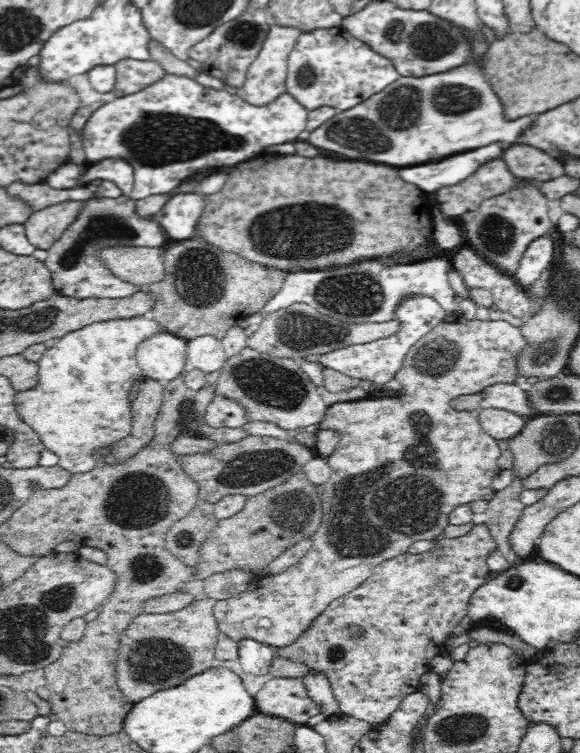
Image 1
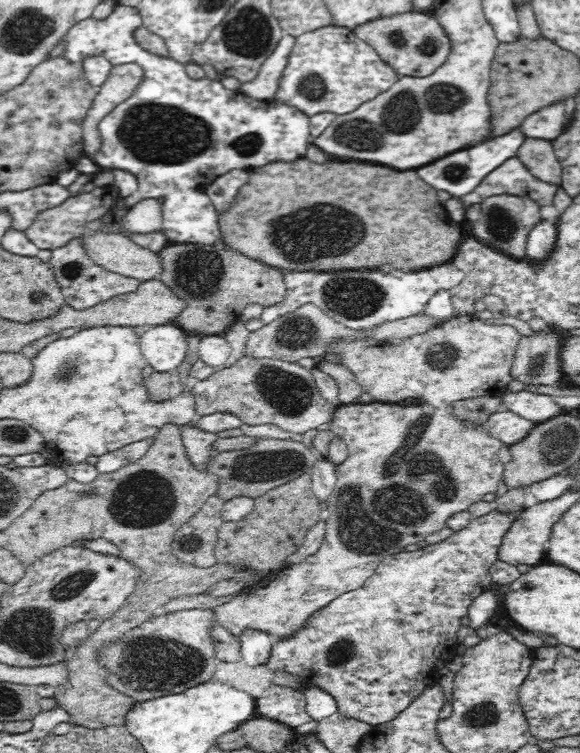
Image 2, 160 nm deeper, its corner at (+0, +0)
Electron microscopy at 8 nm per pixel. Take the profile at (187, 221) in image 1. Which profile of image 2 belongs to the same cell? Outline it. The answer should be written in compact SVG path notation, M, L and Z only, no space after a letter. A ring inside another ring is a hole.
M117 4L114 11L105 20L95 20L90 17L86 20L77 22L66 33L64 38L66 40L66 48L63 56L65 56L65 58L67 58L70 62L82 63L82 60L84 60L86 56L90 56L90 54L97 54L98 56L103 56L106 58L106 60L109 60L114 66L126 63L138 63L143 70L142 82L140 82L140 85L137 86L134 94L131 94L130 98L127 98L124 102L121 102L118 106L115 106L114 110L111 110L99 122L97 128L101 137L101 147L99 148L98 152L94 154L94 158L92 158L92 160L94 160L95 164L103 170L124 170L136 176L137 183L140 184L140 186L130 196L123 197L123 210L130 210L130 208L134 208L137 202L140 202L145 198L164 198L164 206L161 206L161 210L163 211L163 228L164 234L171 244L180 243L221 246L223 245L223 238L222 230L220 230L219 226L219 216L217 215L216 209L212 202L210 202L210 204L206 204L206 200L200 200L200 194L202 194L200 188L205 190L205 188L209 184L212 184L212 182L214 182L219 176L222 176L223 174L226 174L234 169L250 171L252 170L252 166L261 167L271 162L278 162L278 160L292 162L292 160L304 158L304 156L306 156L306 148L310 146L310 136L308 136L308 134L310 134L309 116L306 116L306 114L304 114L301 110L291 107L290 105L286 105L286 103L282 103L275 99L270 101L258 100L242 93L239 90L237 92L231 91L230 89L224 87L220 80L213 80L212 78L210 79L206 76L201 79L192 79L188 77L188 74L184 69L185 63L178 62L170 56L164 57L153 55L145 48L142 48L142 46L135 41L132 32L139 26L143 26L143 24L138 10L130 6Z

